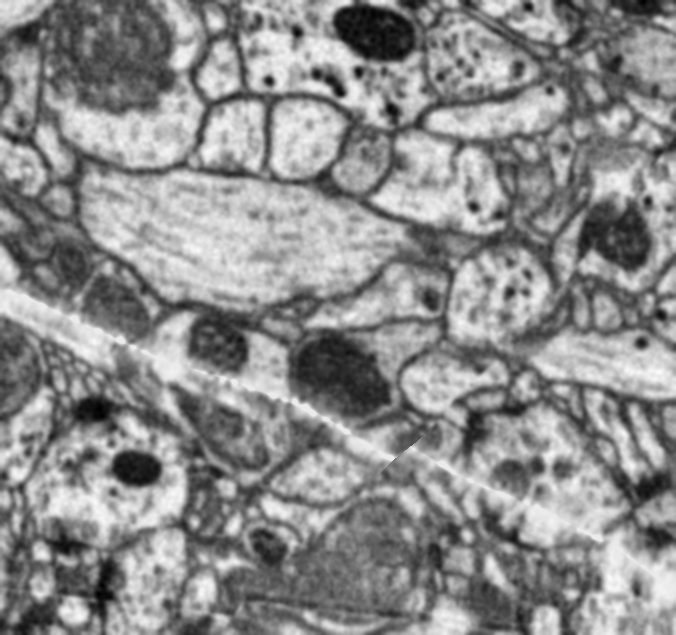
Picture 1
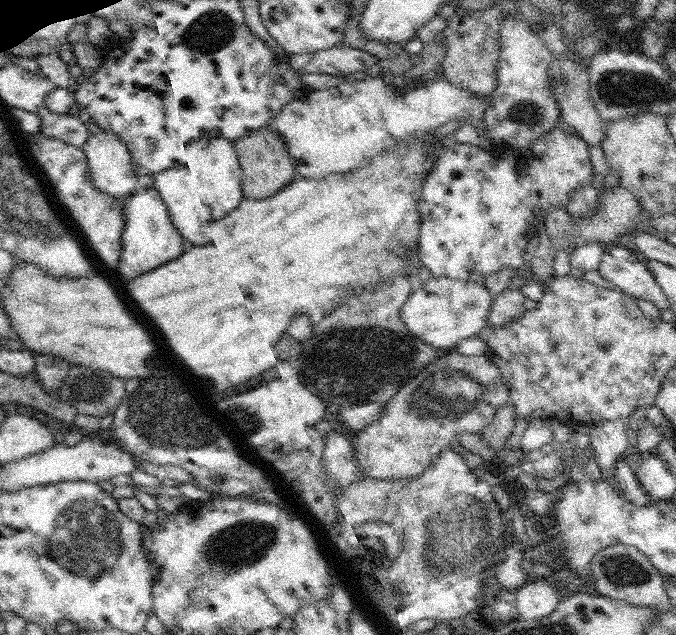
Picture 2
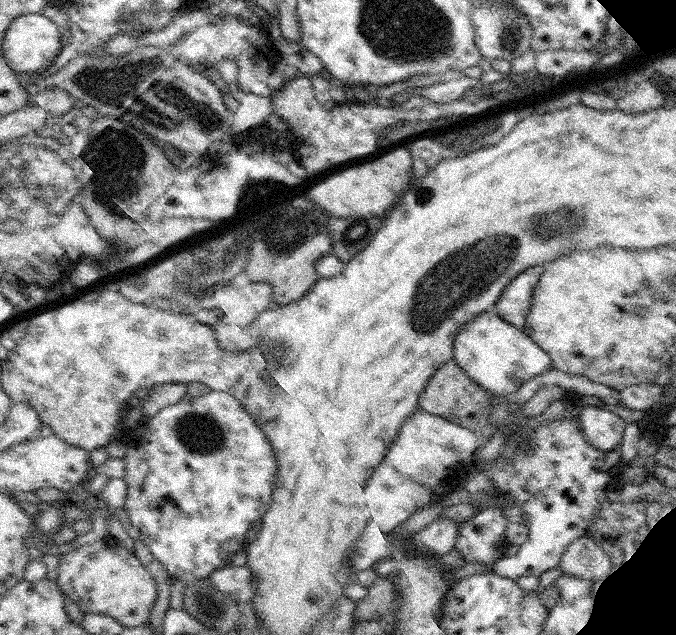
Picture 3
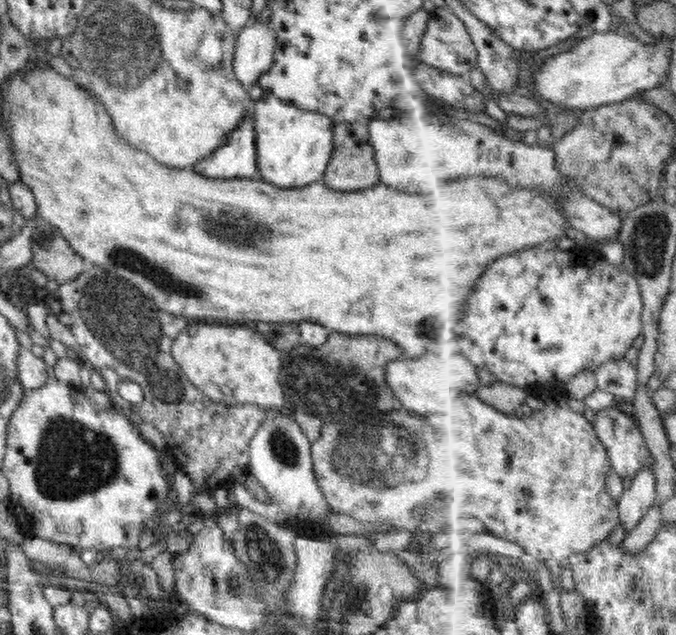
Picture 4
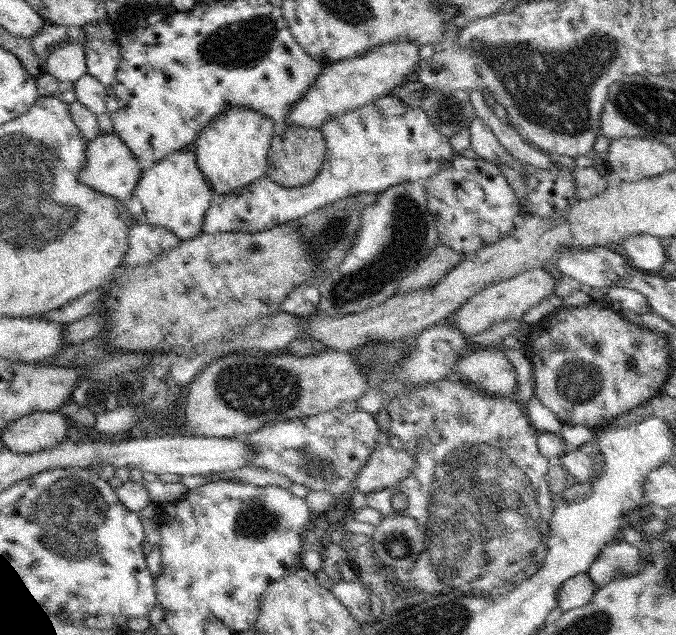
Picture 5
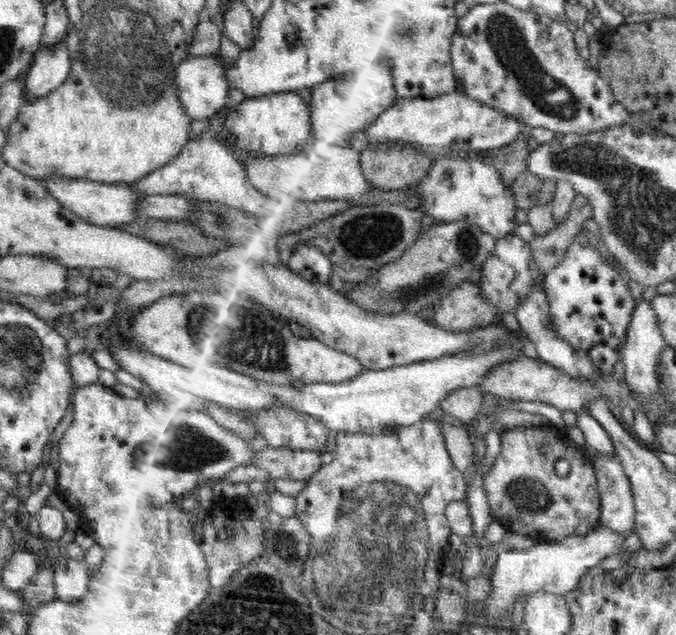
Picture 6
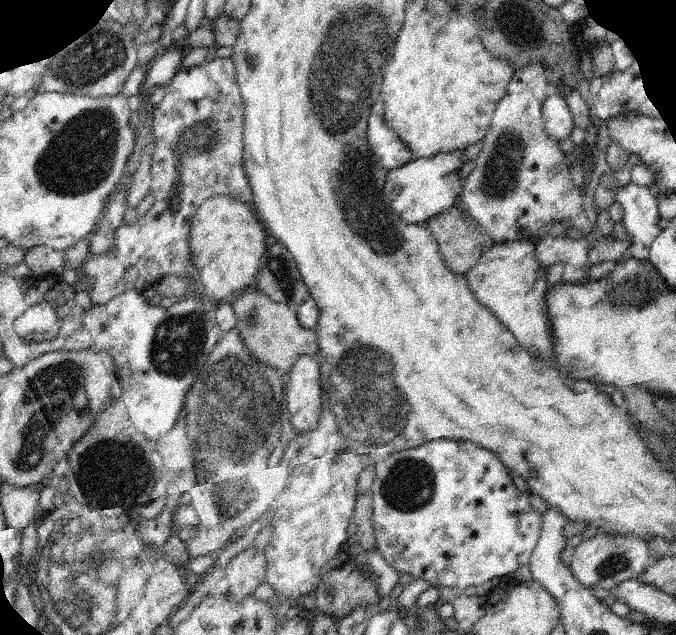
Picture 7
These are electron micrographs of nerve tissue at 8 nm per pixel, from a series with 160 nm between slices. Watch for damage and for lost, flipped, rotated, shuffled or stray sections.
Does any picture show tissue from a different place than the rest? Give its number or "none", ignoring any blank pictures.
none

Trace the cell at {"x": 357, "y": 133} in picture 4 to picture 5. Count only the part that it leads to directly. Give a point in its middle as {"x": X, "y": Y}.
{"x": 297, "y": 156}

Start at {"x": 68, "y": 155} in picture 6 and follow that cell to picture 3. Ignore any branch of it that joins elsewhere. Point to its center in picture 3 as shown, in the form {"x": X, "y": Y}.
{"x": 616, "y": 317}

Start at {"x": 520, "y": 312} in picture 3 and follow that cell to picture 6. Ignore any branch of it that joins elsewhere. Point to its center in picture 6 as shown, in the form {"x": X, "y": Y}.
{"x": 278, "y": 124}

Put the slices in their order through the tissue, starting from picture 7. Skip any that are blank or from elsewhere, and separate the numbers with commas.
7, 3, 4, 2, 1, 5, 6

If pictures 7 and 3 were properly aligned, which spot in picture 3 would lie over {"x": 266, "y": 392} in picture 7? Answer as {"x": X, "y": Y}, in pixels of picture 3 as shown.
{"x": 234, "y": 252}

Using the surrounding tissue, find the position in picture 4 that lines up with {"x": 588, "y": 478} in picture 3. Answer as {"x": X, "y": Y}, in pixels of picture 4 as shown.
{"x": 324, "y": 11}

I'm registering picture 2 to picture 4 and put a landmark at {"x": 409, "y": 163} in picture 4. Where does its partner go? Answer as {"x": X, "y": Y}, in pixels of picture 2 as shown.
{"x": 303, "y": 141}

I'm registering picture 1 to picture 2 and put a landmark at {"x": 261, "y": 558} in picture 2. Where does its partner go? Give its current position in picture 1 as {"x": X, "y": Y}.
{"x": 126, "y": 486}

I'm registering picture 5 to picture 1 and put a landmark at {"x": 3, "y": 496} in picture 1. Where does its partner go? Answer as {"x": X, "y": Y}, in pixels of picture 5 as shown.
{"x": 135, "y": 632}

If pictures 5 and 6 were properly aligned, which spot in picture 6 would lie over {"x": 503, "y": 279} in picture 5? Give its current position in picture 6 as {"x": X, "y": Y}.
{"x": 503, "y": 363}

